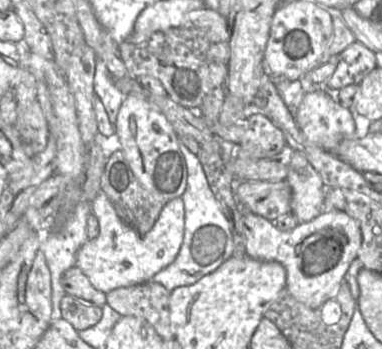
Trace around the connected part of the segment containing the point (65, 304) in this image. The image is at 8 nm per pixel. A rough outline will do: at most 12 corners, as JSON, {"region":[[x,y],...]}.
{"region":[[67,294],[61,318],[77,332],[96,325],[101,307]]}

